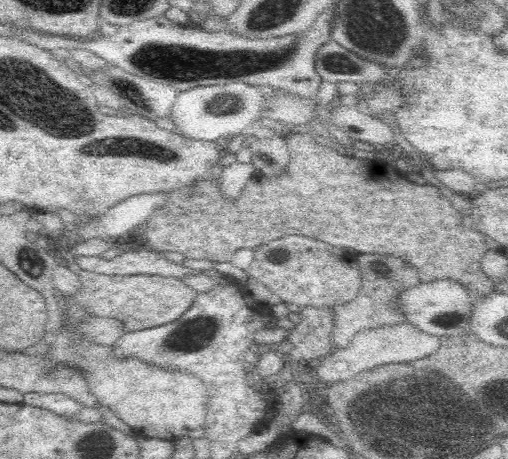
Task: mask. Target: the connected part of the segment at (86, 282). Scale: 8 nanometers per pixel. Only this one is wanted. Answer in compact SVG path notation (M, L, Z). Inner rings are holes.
M83 270L78 273L78 276L81 281L81 291L75 297L75 303L81 305L83 309L91 307L87 311L93 315L113 317L123 321L125 331L137 331L137 329L171 323L189 309L198 295L193 289L184 285L183 280L176 277L159 277L159 275L105 277L105 275ZM97 307L107 307L107 309L97 309Z

